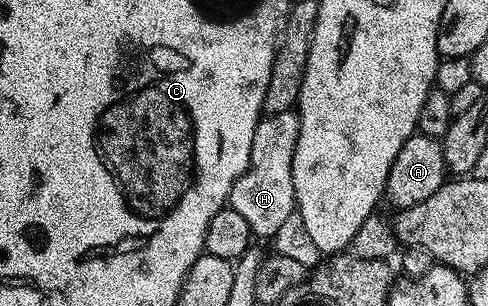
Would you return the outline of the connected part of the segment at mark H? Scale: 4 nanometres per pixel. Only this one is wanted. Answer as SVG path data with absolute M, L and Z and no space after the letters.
M289 111L261 116L258 127L254 131L254 143L250 151L248 170L236 180L228 196L228 205L234 211L238 211L238 215L242 215L242 219L246 219L253 238L275 238L278 227L282 227L282 223L289 215L297 212L296 196L294 195L294 147L298 143L299 130L299 116L295 112Z

